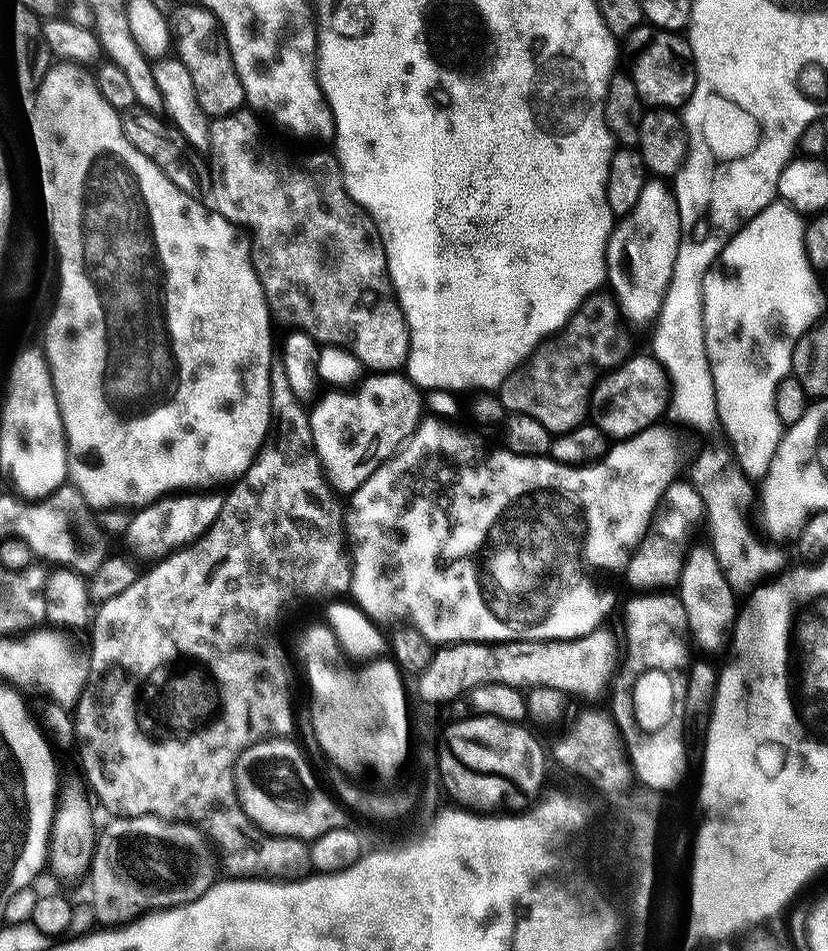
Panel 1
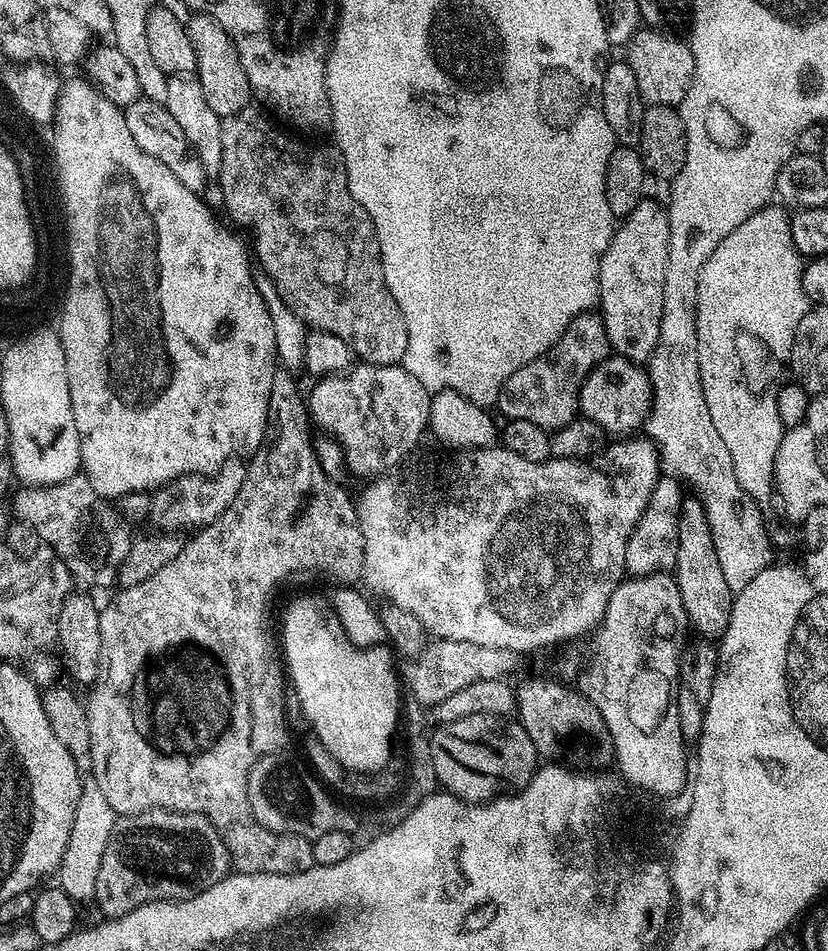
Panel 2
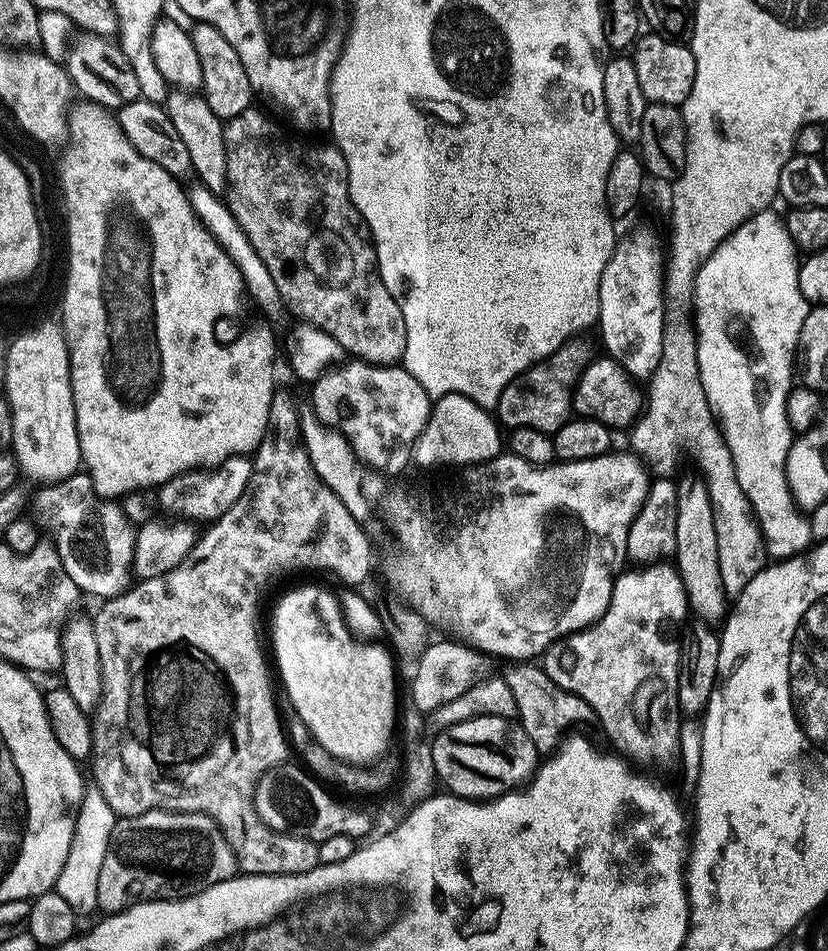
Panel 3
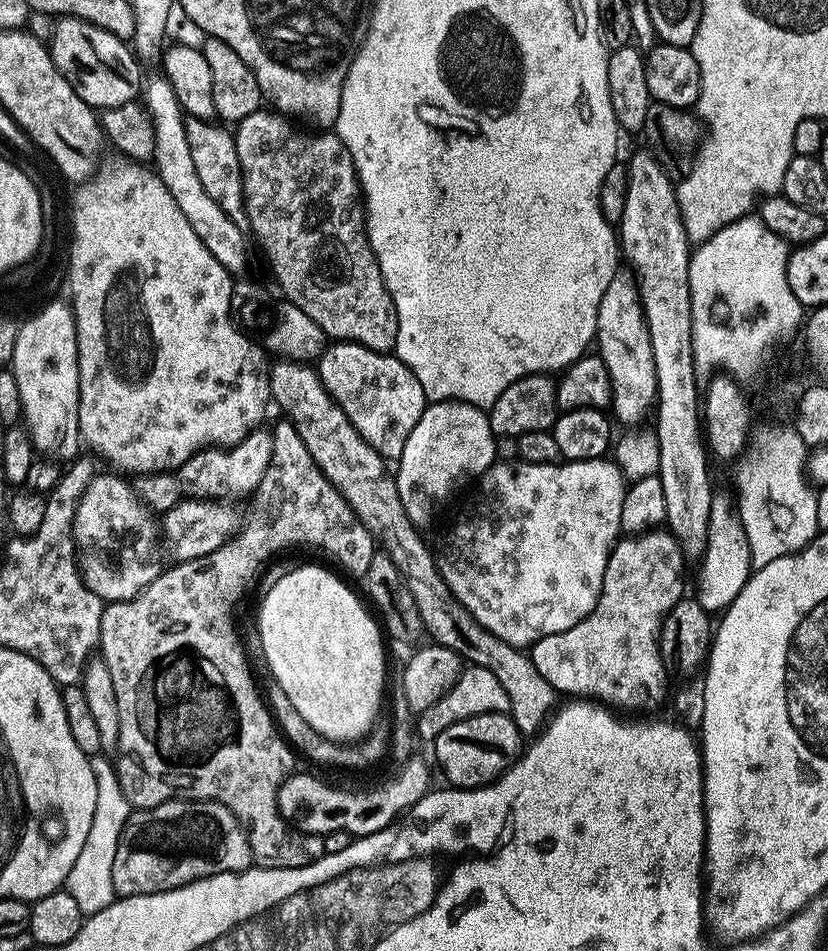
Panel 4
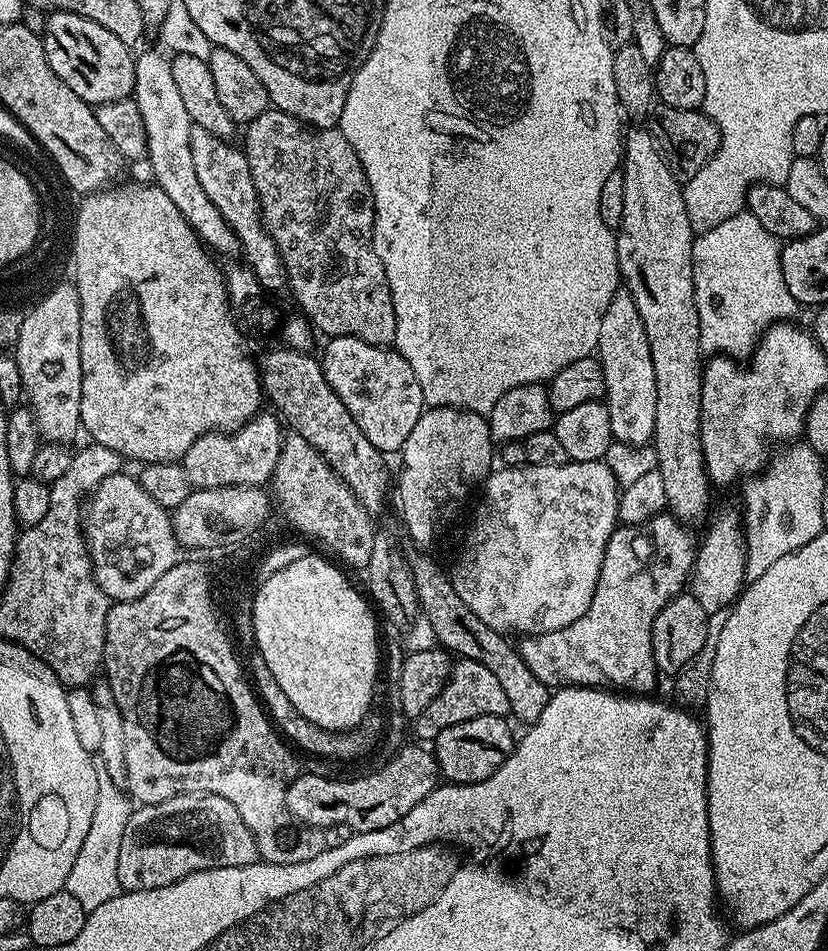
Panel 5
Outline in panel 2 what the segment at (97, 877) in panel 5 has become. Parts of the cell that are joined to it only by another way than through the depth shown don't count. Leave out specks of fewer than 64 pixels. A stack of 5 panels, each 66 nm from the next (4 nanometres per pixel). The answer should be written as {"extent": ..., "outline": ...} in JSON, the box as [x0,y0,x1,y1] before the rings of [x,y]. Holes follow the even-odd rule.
{"extent":[58,772,116,902],"outline":[[[84,772],[78,778],[80,782],[80,798],[72,824],[72,834],[68,838],[66,850],[58,864],[60,872],[59,887],[75,902],[88,901],[95,895],[97,886],[98,866],[105,850],[109,834],[115,827],[116,813],[113,811],[102,790],[98,789],[97,780],[91,772]]]}

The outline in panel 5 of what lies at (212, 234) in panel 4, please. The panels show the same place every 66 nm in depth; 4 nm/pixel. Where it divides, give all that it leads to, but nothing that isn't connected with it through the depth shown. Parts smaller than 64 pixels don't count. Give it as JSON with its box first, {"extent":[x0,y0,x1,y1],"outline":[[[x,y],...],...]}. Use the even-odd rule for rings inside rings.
{"extent":[134,51,240,256],"outline":[[[163,51],[160,52],[144,52],[141,56],[139,53],[135,57],[134,108],[142,118],[144,133],[148,139],[146,160],[152,163],[151,179],[156,187],[168,195],[170,202],[178,206],[182,218],[186,218],[192,231],[207,249],[213,253],[221,252],[224,256],[231,252],[239,253],[240,243],[234,230],[228,225],[226,218],[218,214],[218,208],[214,206],[214,202],[210,202],[206,190],[202,190],[202,182],[198,182],[198,173],[194,171],[194,158],[190,158],[190,130],[194,125],[190,114],[186,114],[186,105],[178,95],[174,74],[170,74],[171,59]]]}

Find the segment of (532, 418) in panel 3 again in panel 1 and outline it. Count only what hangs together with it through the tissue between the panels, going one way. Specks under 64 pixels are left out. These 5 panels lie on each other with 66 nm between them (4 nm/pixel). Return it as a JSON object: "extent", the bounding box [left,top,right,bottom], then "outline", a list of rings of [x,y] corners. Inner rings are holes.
{"extent":[498,290,633,434],"outline":[[[604,290],[593,292],[581,304],[580,311],[571,320],[564,321],[563,338],[556,336],[539,345],[523,364],[504,379],[498,389],[498,399],[505,413],[530,414],[530,418],[538,418],[538,422],[542,422],[542,426],[546,426],[546,430],[553,434],[569,432],[585,423],[596,381],[605,372],[620,367],[633,351],[632,344],[628,341],[629,329],[623,323],[616,324],[616,320],[618,321],[618,309],[615,299]]]}

